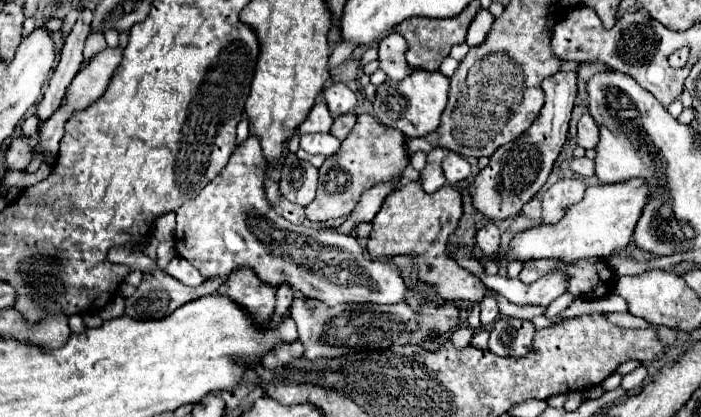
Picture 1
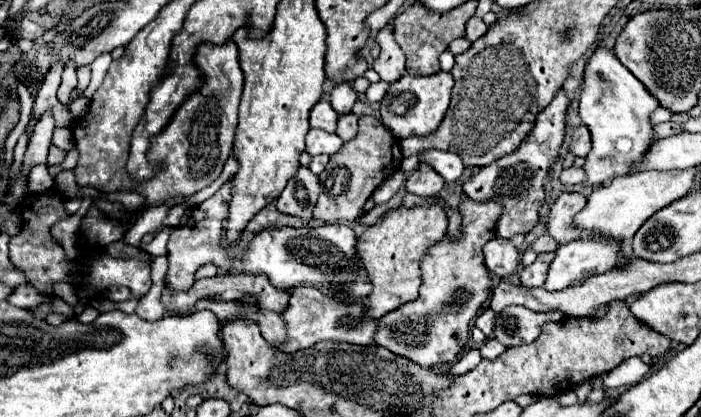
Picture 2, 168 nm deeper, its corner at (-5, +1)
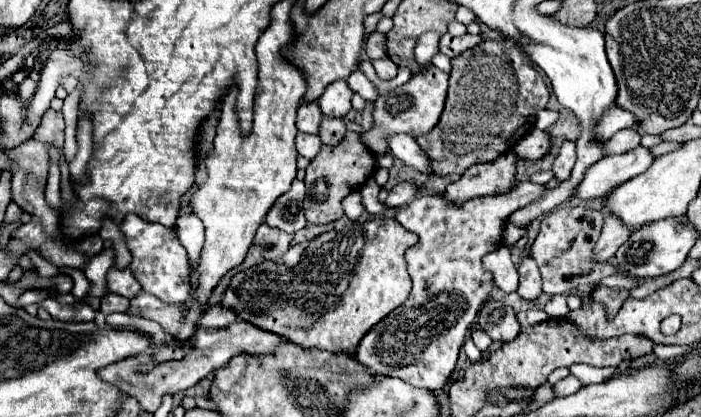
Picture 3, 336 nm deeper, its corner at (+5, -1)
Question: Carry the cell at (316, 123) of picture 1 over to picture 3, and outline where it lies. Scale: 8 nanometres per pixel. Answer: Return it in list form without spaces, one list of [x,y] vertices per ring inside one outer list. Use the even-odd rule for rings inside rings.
[[[302,103],[298,107],[298,121],[296,127],[302,133],[318,133],[322,121],[322,111],[318,107],[318,103]]]

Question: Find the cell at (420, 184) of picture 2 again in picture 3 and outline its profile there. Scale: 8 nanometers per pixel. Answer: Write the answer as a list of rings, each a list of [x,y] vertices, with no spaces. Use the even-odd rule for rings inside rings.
[[[398,183],[386,197],[384,205],[388,209],[400,209],[404,207],[408,201],[412,201],[416,197],[416,187],[412,183]]]

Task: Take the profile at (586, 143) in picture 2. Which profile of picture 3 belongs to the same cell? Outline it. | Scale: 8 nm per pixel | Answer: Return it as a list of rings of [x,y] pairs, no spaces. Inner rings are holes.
[[[572,141],[564,143],[562,149],[560,149],[560,155],[556,157],[554,165],[552,165],[552,171],[554,171],[554,177],[558,181],[566,181],[570,179],[570,171],[576,163],[576,145]]]

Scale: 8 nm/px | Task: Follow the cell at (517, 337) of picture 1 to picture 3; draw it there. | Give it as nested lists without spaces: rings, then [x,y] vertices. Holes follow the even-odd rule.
[[[490,299],[482,305],[478,313],[478,325],[484,333],[488,333],[494,341],[512,341],[518,337],[520,323],[516,321],[516,313],[512,307],[504,305],[502,301]]]

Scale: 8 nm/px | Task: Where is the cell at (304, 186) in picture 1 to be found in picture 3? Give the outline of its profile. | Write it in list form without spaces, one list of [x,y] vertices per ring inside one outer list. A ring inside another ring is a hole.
[[[294,181],[292,189],[278,197],[274,207],[266,215],[266,223],[286,233],[296,233],[306,227],[306,219],[302,215],[302,201],[304,201],[304,181]]]

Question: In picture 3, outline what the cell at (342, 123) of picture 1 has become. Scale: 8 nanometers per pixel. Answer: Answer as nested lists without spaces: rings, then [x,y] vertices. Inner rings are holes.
[[[324,117],[322,123],[320,123],[320,129],[318,129],[318,137],[324,145],[338,145],[342,141],[346,133],[346,125],[342,119],[330,119],[330,117]]]

